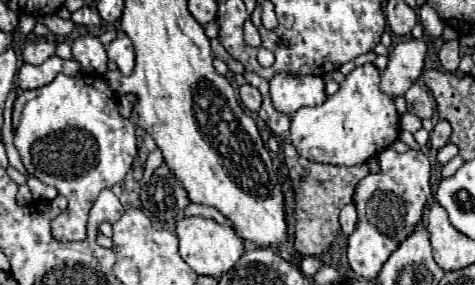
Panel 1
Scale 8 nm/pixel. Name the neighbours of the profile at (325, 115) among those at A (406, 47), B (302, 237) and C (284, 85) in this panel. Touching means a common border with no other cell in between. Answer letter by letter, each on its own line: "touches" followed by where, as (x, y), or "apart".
A: touches (382, 91)
B: touches (317, 161)
C: touches (309, 106)

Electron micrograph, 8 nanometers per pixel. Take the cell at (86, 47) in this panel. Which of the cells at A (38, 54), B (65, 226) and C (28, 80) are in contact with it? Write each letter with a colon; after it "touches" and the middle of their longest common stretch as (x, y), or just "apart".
A: apart
B: touches (93, 72)
C: touches (78, 63)

